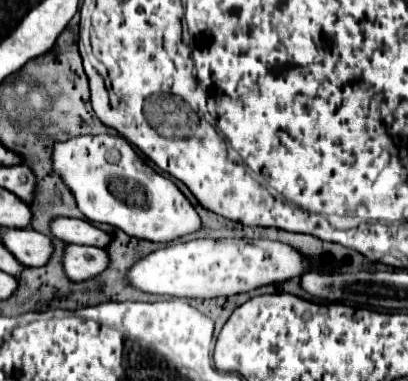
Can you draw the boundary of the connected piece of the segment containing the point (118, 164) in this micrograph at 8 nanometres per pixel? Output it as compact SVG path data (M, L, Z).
M82 135L54 145L54 171L76 197L88 221L108 223L130 237L170 243L196 233L202 221L188 197L168 179L146 165L120 135Z

